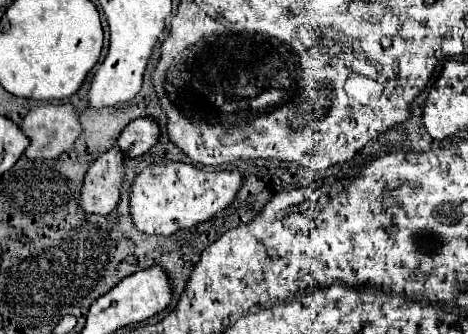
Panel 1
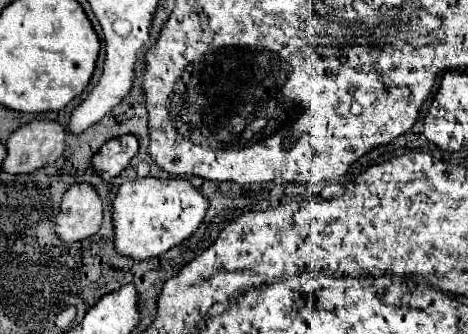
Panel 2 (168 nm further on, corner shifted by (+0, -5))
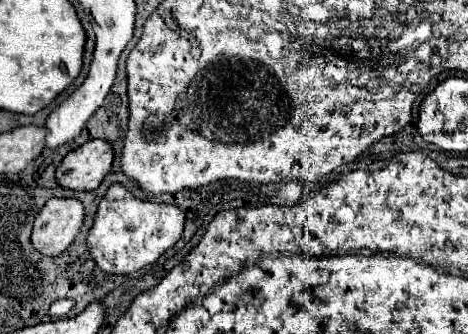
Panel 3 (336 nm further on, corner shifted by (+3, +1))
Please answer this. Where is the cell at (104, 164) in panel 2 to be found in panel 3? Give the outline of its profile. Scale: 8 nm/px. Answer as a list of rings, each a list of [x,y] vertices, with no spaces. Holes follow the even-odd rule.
[[[103,139],[87,141],[85,145],[67,153],[55,171],[57,185],[71,191],[93,191],[111,171],[113,151]]]

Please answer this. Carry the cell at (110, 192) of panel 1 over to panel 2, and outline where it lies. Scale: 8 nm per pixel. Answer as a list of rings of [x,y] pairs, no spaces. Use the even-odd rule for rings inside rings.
[[[76,183],[76,185],[72,185],[64,193],[60,215],[56,217],[56,233],[64,241],[72,243],[72,241],[82,241],[82,239],[98,233],[100,227],[102,227],[102,197],[98,195],[98,191],[90,183]]]

